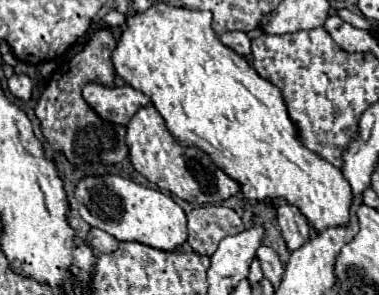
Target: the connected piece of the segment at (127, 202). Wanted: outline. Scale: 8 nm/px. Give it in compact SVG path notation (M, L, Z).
M105 174L105 176L85 176L75 188L75 198L79 204L81 218L93 228L109 232L117 240L141 242L165 252L173 252L187 242L189 232L183 208L171 196L159 190L145 188L121 176Z

